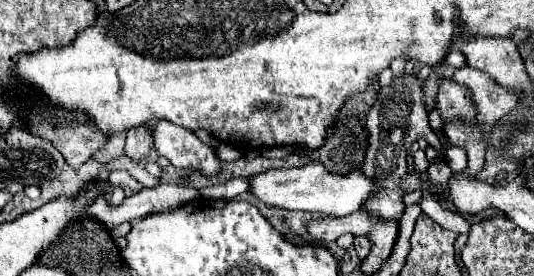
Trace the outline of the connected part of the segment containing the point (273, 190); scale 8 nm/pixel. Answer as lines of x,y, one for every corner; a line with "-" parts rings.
310,163
300,169
270,169
266,173
254,175
252,193
268,205
276,205
282,209
302,209
302,211
318,211
332,217
344,217
358,211
370,197
380,191
380,183
366,177
362,169
350,171
346,175
330,173
322,163

